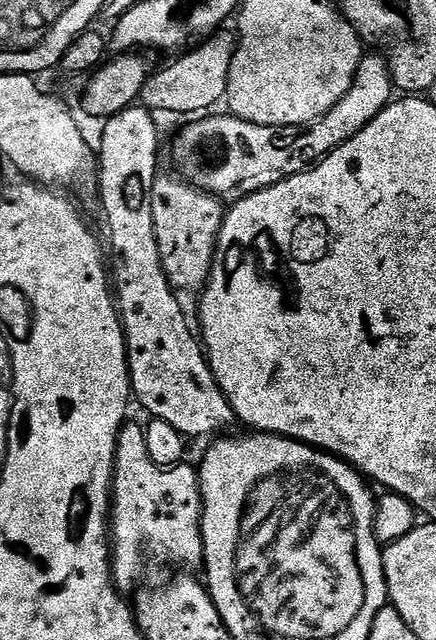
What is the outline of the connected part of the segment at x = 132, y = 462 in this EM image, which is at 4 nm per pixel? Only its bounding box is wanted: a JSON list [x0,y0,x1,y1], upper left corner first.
[109,424,203,595]

